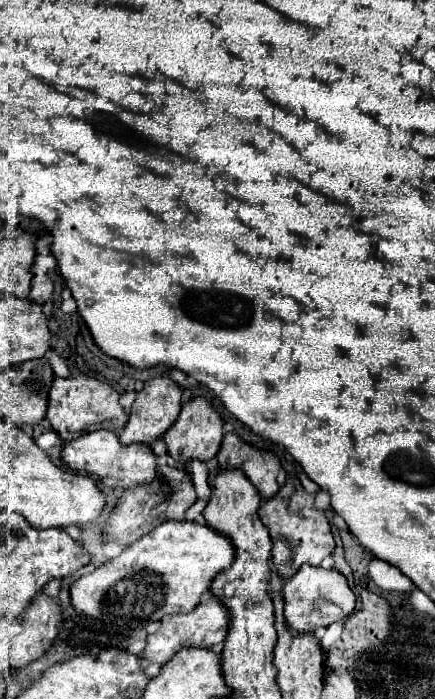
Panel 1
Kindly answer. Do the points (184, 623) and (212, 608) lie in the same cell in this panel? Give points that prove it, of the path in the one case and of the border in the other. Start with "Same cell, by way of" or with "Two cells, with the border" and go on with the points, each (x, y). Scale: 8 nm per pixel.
Same cell, by way of (198, 614)

